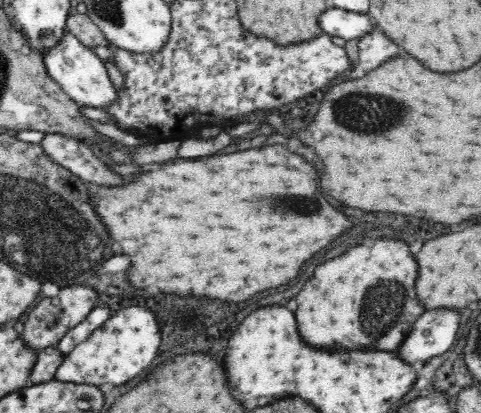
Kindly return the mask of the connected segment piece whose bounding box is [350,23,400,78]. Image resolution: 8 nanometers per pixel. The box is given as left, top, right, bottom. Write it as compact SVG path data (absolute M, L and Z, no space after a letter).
M374 23L372 32L368 30L368 34L358 38L357 48L360 50L360 60L358 66L350 72L350 78L362 78L366 72L378 68L380 64L384 64L386 60L390 60L400 52L398 44L394 44L378 28L374 28Z

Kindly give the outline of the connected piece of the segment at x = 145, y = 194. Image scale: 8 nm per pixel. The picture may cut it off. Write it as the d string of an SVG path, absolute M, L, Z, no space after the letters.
M280 144L264 145L246 152L210 156L206 160L178 158L178 162L174 160L160 170L128 178L124 186L98 186L92 194L92 204L108 228L110 238L116 240L118 252L126 256L132 254L128 282L136 288L156 286L166 294L244 302L262 290L296 278L306 260L352 228L348 216L326 202L316 178L316 168L300 156Z

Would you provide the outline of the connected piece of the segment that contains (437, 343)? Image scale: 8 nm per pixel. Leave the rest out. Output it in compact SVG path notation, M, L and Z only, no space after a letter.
M426 310L412 326L408 338L404 340L404 344L400 346L398 354L402 360L406 360L408 364L414 364L414 360L432 360L432 356L440 356L446 350L450 350L450 346L456 342L456 332L460 328L460 316L454 310Z

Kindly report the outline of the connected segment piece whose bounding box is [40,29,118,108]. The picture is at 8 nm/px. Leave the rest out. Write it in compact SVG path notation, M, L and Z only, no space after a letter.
M66 29L62 40L58 44L46 48L40 55L42 55L48 77L56 82L56 85L60 86L66 96L78 105L104 108L114 105L118 101L118 93L116 93L115 87L108 77L103 60Z

